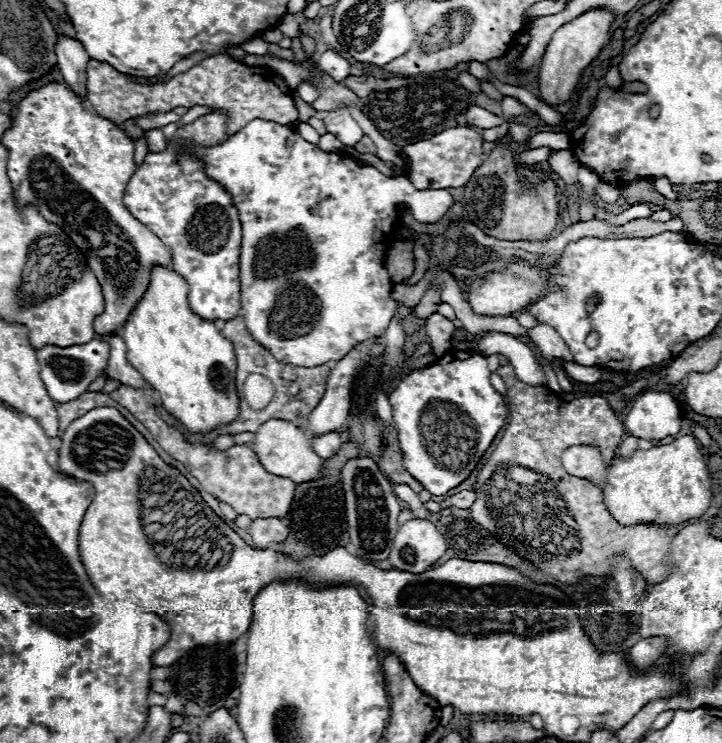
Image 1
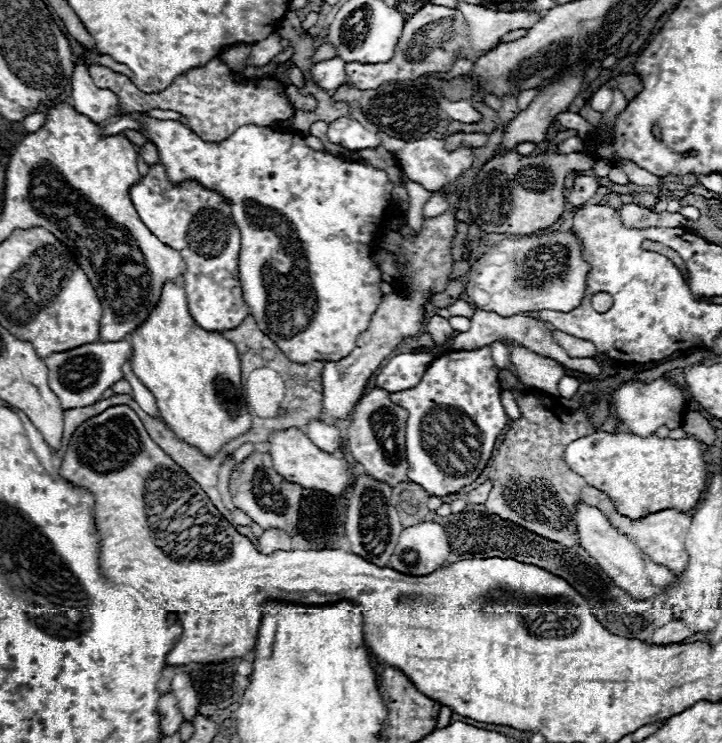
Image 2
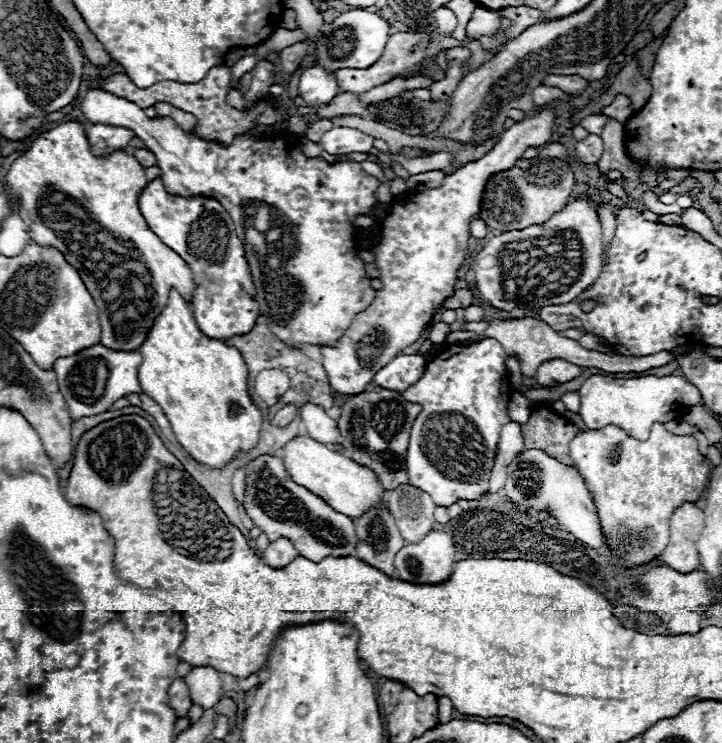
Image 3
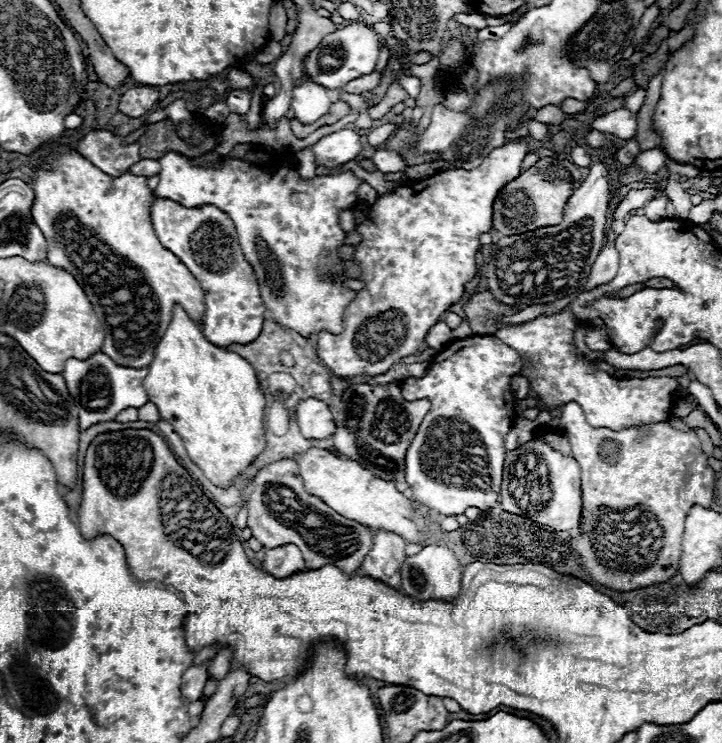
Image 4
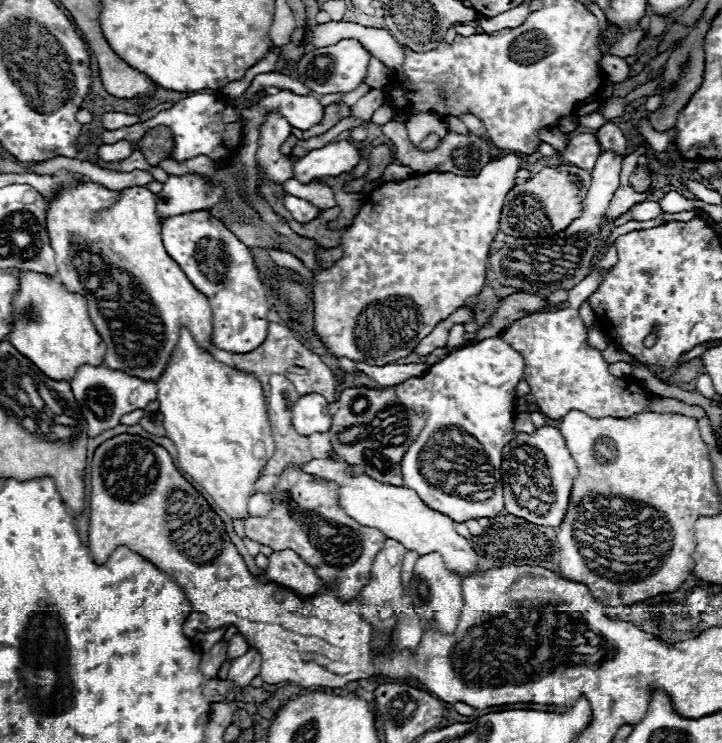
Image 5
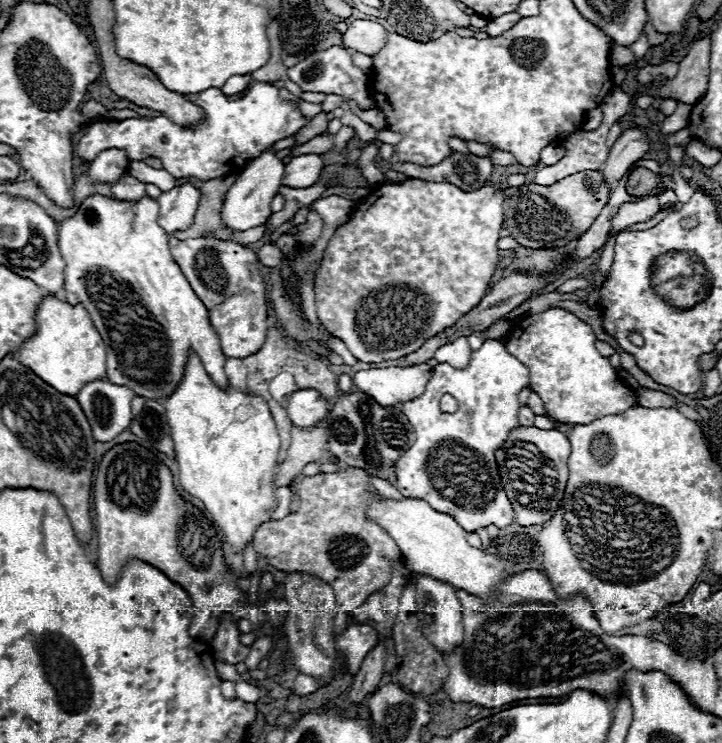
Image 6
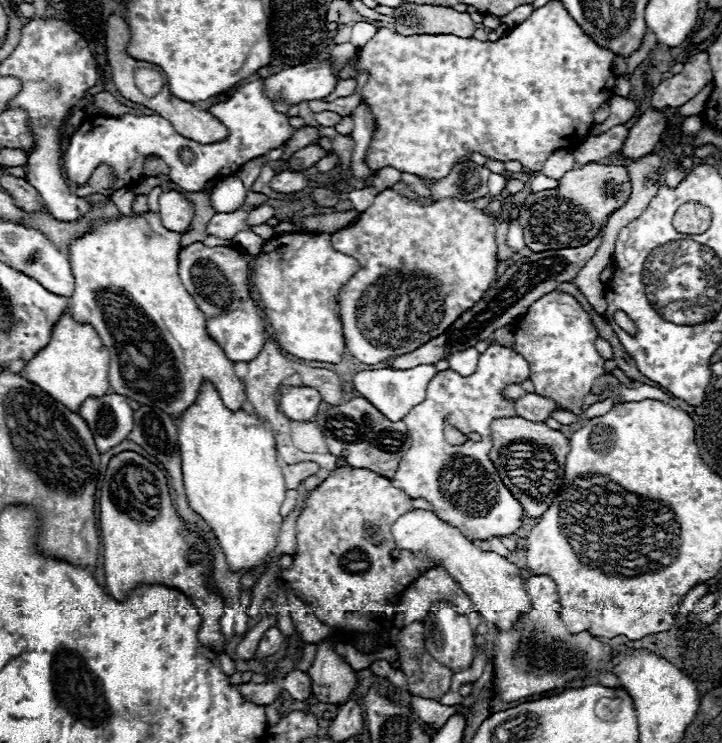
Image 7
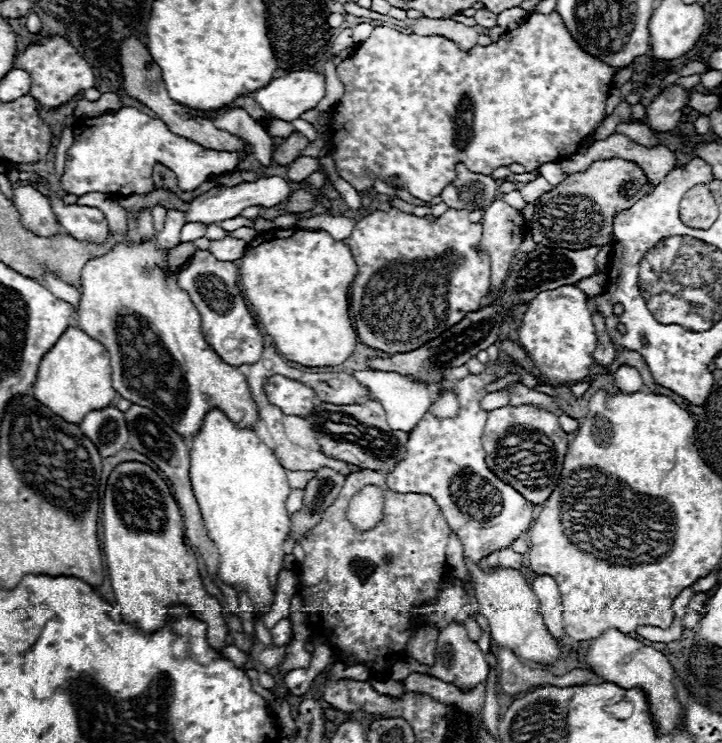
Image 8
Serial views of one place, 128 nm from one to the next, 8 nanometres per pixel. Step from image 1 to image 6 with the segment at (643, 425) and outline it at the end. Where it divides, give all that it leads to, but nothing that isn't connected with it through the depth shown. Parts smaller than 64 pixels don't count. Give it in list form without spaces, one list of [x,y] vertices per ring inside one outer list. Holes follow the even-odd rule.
[[[548,308],[540,314],[518,318],[506,340],[506,348],[528,366],[528,388],[542,398],[554,420],[566,424],[588,424],[636,404],[636,394],[618,380],[616,370],[610,366],[608,358],[598,354],[594,342],[596,334],[586,322],[561,308]]]

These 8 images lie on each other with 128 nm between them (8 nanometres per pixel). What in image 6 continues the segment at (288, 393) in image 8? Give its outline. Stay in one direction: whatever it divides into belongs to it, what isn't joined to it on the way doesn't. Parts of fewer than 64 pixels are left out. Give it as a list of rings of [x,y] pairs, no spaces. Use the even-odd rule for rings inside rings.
[[[312,388],[296,390],[286,400],[286,412],[294,426],[310,428],[322,422],[328,414],[328,402]]]

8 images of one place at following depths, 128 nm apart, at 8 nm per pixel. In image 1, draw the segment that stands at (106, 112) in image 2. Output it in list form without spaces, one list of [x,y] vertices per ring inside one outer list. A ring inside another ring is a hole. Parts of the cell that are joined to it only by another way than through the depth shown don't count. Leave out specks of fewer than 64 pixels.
[[[58,36],[56,58],[68,88],[74,90],[84,100],[86,98],[86,66],[90,62],[90,56],[86,54],[86,50],[82,48],[78,40],[72,40],[68,36]]]

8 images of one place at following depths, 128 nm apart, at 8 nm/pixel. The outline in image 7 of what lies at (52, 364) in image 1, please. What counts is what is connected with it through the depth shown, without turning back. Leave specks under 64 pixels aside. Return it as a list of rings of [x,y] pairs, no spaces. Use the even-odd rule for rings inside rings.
[[[116,392],[102,398],[88,398],[80,408],[80,416],[88,422],[100,452],[108,452],[128,438],[134,424],[132,414],[134,410],[128,406],[128,398]]]

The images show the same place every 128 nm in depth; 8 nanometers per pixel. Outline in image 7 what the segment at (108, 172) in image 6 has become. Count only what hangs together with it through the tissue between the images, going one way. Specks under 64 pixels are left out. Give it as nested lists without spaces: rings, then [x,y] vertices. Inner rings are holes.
[[[100,166],[100,168],[96,168],[94,170],[94,174],[92,174],[92,178],[90,178],[90,182],[88,182],[88,186],[84,186],[84,188],[76,188],[76,190],[72,190],[76,196],[80,196],[80,198],[84,198],[84,196],[88,196],[88,194],[94,194],[94,192],[100,192],[100,194],[112,194],[114,192],[114,188],[112,188],[112,184],[110,184],[110,178],[108,178],[108,168],[106,166]]]

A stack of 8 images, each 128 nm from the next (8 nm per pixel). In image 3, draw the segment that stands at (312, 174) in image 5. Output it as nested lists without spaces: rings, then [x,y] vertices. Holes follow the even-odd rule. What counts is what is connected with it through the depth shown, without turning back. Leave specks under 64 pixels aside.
[[[332,128],[326,134],[322,134],[320,146],[328,154],[352,154],[352,152],[368,152],[372,148],[374,138],[368,134],[362,134],[354,128]]]

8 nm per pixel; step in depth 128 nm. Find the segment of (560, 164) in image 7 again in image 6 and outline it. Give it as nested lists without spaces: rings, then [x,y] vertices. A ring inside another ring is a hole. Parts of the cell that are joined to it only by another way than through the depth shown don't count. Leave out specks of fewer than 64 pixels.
[[[546,146],[540,154],[540,162],[544,166],[554,166],[556,162],[560,162],[566,156],[566,150],[562,146]]]

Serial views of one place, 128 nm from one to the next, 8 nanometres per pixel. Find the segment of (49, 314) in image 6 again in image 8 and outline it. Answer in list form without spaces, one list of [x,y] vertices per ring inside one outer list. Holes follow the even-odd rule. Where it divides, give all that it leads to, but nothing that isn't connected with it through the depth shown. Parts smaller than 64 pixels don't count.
[[[70,326],[58,338],[54,348],[44,354],[38,368],[38,380],[34,384],[34,398],[70,424],[80,424],[82,418],[92,410],[108,408],[116,398],[108,350],[104,350],[100,342],[88,338],[88,334],[84,334],[80,328]]]

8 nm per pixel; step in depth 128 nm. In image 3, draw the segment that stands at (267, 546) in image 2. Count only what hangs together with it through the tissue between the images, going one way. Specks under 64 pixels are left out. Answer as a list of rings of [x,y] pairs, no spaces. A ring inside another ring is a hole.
[[[280,538],[272,544],[268,544],[268,548],[262,552],[262,560],[272,566],[272,568],[284,568],[286,564],[290,564],[294,558],[298,556],[298,550],[294,548],[294,544],[286,538]]]

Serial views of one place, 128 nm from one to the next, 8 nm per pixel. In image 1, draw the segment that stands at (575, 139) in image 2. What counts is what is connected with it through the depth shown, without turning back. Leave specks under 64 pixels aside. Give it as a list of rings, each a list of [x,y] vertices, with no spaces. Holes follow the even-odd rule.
[[[534,148],[534,150],[526,150],[522,154],[518,154],[518,160],[522,164],[536,164],[536,162],[544,162],[550,158],[550,148]]]

